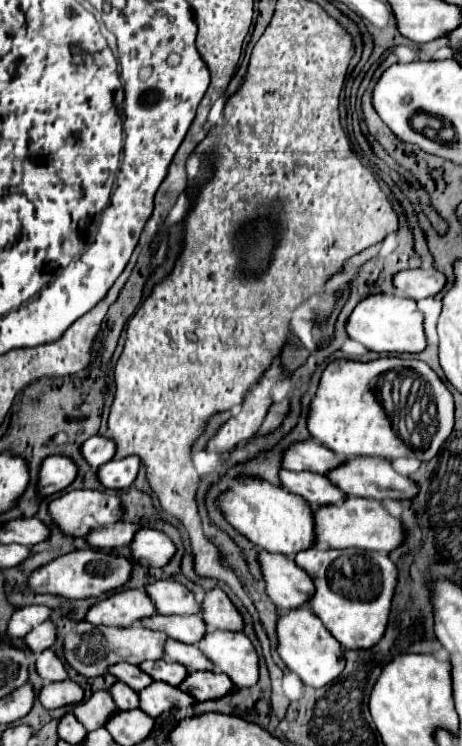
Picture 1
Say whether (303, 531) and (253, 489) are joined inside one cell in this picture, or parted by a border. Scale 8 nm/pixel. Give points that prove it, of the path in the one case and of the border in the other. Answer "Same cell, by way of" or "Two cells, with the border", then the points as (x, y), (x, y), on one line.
Same cell, by way of (279, 513)

